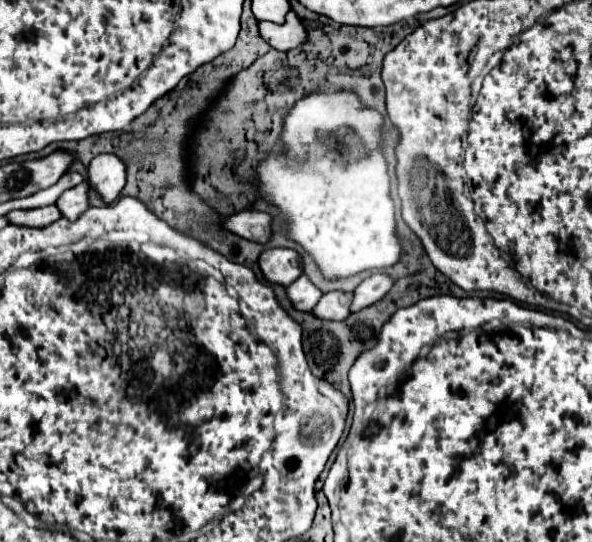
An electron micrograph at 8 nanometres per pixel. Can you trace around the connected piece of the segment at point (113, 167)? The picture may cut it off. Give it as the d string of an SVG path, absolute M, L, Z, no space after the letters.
M100 154L90 162L88 182L100 192L104 202L114 202L126 182L126 166L116 154Z

